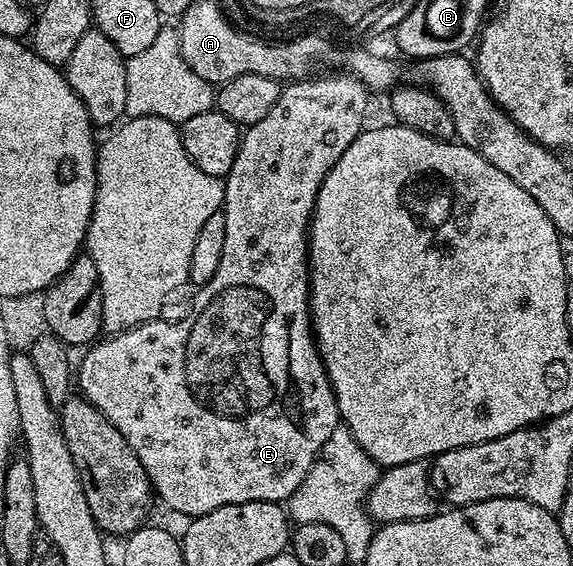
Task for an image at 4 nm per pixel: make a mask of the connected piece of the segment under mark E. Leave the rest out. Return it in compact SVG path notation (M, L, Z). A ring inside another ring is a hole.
M330 73L327 77L318 77L319 75L311 76L309 79L303 79L287 84L283 88L280 99L276 99L276 107L272 107L272 111L268 111L268 115L264 115L264 119L260 119L260 123L249 126L241 134L238 142L238 150L236 151L236 163L232 163L232 171L228 171L228 175L224 178L226 182L226 199L224 202L224 212L226 215L226 226L224 227L224 255L220 255L220 267L216 267L216 275L212 275L212 279L208 279L208 283L204 283L197 290L198 293L194 297L194 302L191 303L191 313L187 317L182 317L179 321L166 321L167 319L155 319L153 321L145 321L142 325L137 325L135 329L126 329L123 333L115 333L99 340L97 343L89 346L85 350L86 358L82 362L77 362L76 365L76 385L80 388L81 396L86 398L86 402L94 409L100 410L106 418L111 421L120 431L120 435L124 435L124 439L128 439L128 443L132 447L132 451L136 451L136 455L140 459L140 463L144 467L144 471L150 476L150 488L158 497L171 509L174 513L183 513L186 519L193 519L204 515L208 511L216 511L216 507L228 507L236 503L252 503L253 501L277 501L285 502L296 491L296 487L300 487L300 483L304 483L304 479L308 475L308 471L312 467L312 463L318 454L321 453L324 443L328 443L328 439L332 435L332 431L340 428L340 418L338 415L338 404L336 403L336 395L334 389L330 386L330 380L326 374L326 368L322 362L322 357L318 353L318 347L314 340L312 326L310 323L310 263L308 260L308 230L310 227L310 219L314 216L314 204L318 198L320 187L324 183L326 176L332 171L332 167L340 159L340 155L344 155L344 151L348 151L348 147L358 138L358 134L364 128L362 120L366 117L366 96L368 90L365 85L361 85L354 77L349 75L341 75Z

